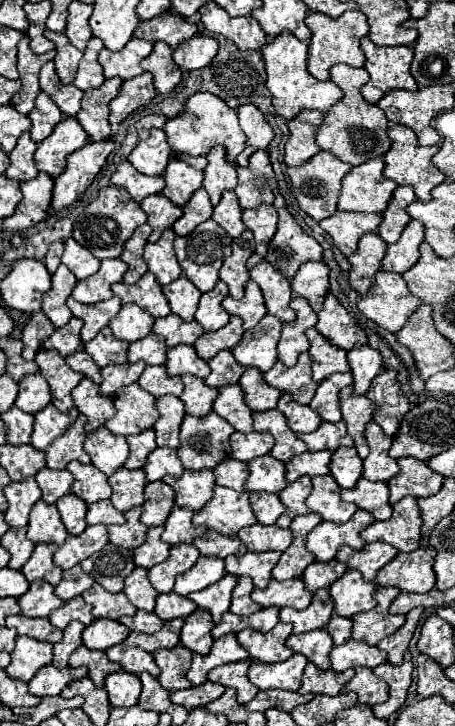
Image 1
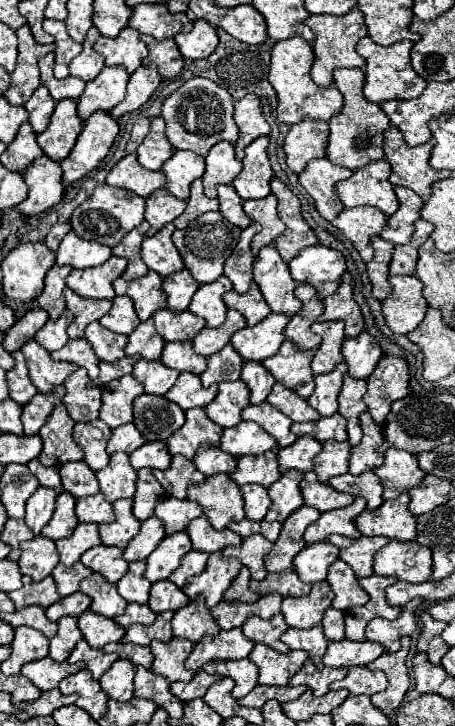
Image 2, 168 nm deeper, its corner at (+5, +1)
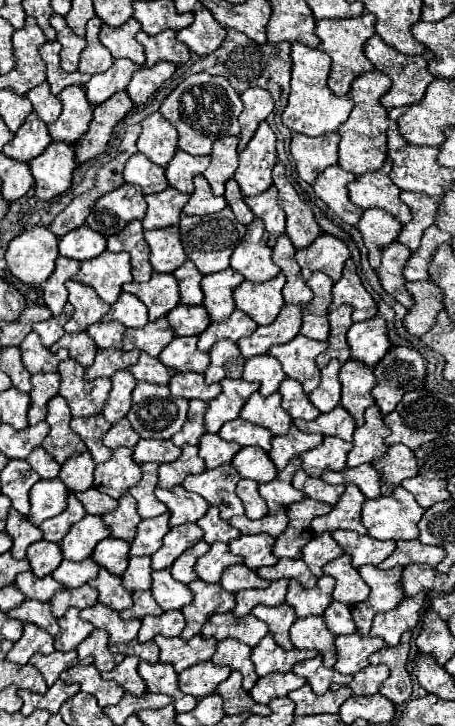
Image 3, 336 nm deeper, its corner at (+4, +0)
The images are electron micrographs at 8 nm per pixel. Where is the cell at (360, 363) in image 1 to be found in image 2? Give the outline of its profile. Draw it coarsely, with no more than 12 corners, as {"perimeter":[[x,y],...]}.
{"perimeter":[[366,330],[346,338],[342,354],[348,374],[366,380],[382,358]]}

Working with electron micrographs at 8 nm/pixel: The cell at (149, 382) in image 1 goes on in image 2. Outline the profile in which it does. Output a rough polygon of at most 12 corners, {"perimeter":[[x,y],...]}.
{"perimeter":[[140,358],[132,376],[148,394],[168,392],[178,372]]}

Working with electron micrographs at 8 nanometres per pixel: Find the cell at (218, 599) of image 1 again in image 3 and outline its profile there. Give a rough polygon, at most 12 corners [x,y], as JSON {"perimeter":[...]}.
{"perimeter":[[213,543],[197,559],[195,573],[205,583],[219,583],[229,565],[243,563],[225,543]]}

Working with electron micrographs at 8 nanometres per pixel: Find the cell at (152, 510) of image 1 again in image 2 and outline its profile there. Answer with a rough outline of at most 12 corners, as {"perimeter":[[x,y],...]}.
{"perimeter":[[150,468],[138,470],[134,516],[146,520],[166,496]]}

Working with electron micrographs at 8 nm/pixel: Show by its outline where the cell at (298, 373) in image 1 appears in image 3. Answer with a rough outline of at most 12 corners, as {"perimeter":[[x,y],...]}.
{"perimeter":[[297,335],[273,345],[285,375],[309,395],[319,385],[315,357],[325,341]]}

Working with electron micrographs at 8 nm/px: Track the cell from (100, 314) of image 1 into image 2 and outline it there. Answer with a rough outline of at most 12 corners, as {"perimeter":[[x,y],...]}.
{"perimeter":[[64,288],[66,308],[74,320],[70,338],[82,338],[84,328],[112,308],[112,300],[82,298]]}

